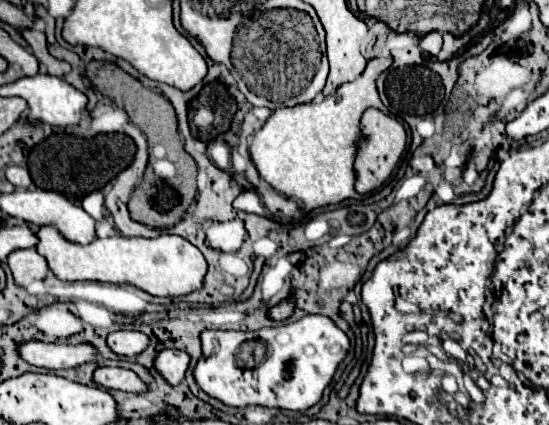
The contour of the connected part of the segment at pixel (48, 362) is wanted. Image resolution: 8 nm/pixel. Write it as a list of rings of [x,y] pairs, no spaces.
[[[25,342],[19,346],[19,352],[23,360],[27,360],[33,366],[47,368],[47,370],[59,370],[59,368],[75,368],[87,362],[99,360],[99,350],[89,344],[45,344],[45,342]]]

